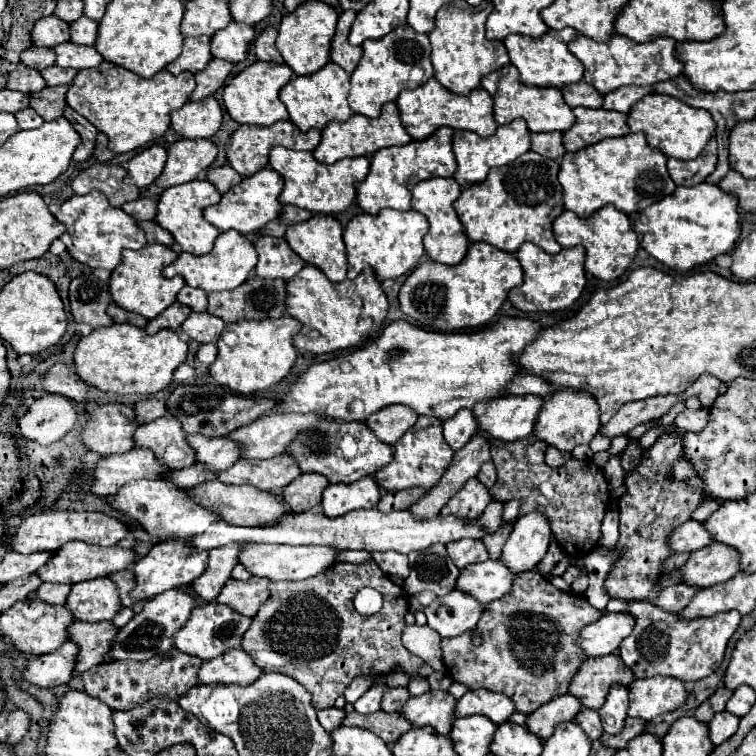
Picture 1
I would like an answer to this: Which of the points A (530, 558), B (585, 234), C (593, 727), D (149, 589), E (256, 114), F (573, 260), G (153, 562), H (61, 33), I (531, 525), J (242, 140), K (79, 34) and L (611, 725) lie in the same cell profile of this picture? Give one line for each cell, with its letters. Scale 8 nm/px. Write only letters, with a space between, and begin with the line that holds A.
A I
B
C
D G
E
F
H
J
K
L

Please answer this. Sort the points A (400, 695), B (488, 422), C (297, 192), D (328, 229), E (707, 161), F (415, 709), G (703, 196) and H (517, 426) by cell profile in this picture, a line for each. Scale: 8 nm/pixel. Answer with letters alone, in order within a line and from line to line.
A
B H
C
D
E
F
G

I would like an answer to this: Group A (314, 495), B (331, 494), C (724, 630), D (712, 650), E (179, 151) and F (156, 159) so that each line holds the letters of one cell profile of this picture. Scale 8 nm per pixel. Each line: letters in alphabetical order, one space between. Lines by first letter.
A
B
C D
E
F

